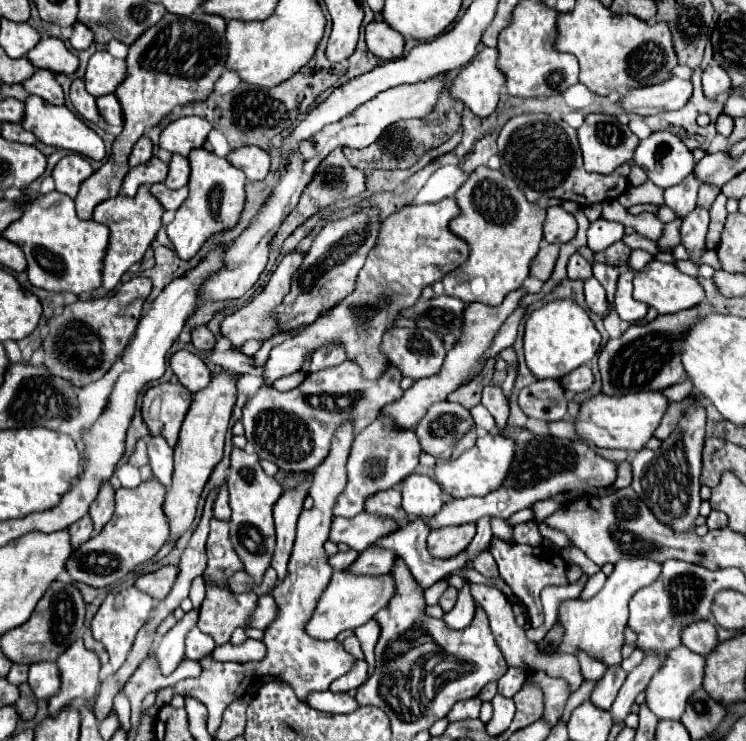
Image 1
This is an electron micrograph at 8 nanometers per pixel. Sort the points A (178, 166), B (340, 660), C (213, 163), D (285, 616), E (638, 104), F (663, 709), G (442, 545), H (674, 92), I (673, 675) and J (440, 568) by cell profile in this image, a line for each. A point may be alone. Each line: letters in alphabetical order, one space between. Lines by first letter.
A
B D
C
E H
F I
G
J

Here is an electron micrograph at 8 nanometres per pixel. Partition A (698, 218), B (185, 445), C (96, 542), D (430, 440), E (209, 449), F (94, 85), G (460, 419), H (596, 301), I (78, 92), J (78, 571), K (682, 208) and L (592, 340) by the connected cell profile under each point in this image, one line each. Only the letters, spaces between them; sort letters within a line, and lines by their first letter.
A
B E
C J
D G
F
H
I
K
L

